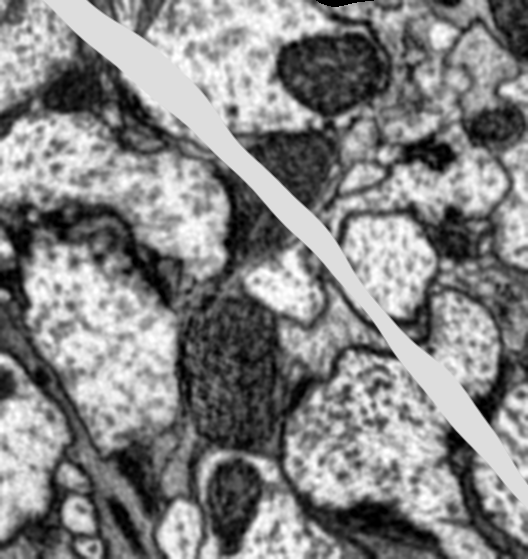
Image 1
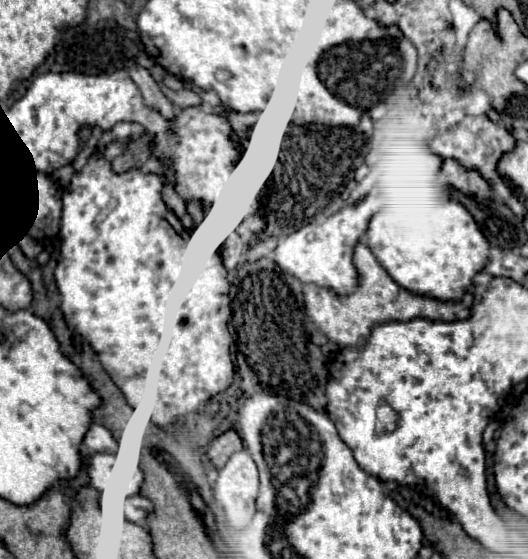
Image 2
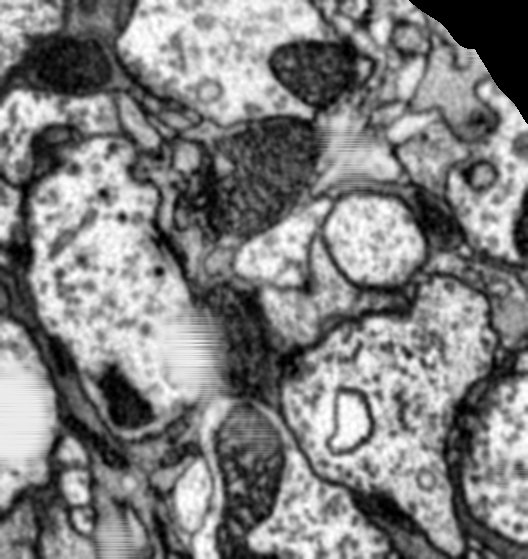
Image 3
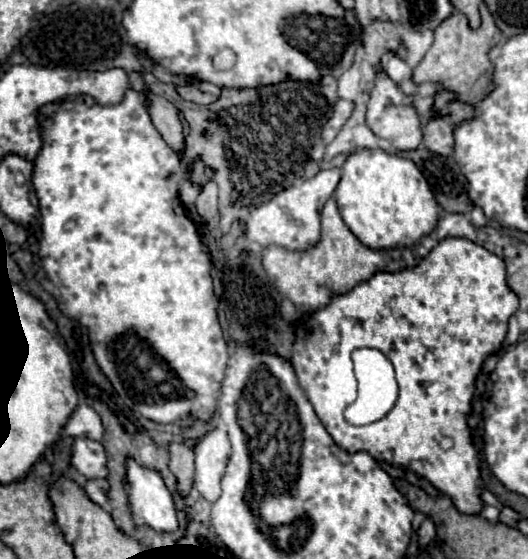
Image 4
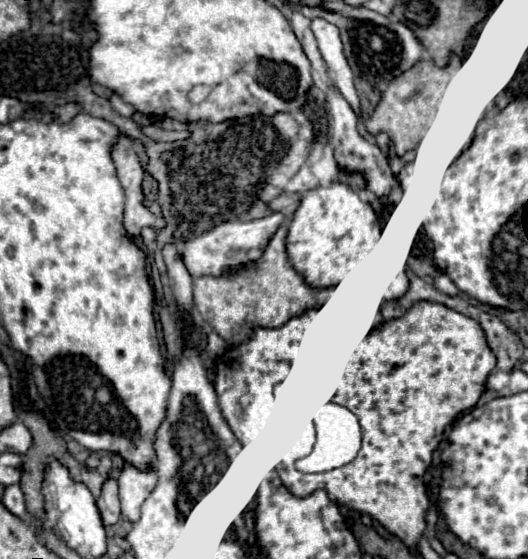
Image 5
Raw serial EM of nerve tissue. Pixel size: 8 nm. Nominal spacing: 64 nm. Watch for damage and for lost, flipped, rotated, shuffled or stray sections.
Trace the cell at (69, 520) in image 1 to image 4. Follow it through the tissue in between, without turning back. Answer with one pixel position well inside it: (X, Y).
(88, 457)

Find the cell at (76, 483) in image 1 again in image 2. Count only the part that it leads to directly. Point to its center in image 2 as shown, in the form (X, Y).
(99, 439)

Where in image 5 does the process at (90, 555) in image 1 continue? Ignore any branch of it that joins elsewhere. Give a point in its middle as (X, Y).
(13, 498)

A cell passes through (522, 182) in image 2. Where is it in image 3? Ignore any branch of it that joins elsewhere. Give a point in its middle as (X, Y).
(483, 175)

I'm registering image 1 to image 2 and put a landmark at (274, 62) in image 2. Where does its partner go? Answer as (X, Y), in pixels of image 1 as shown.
(256, 75)

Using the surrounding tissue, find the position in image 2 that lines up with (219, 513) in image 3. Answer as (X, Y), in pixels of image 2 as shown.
(265, 508)

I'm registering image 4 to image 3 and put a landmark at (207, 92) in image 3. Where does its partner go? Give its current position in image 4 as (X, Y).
(218, 62)

